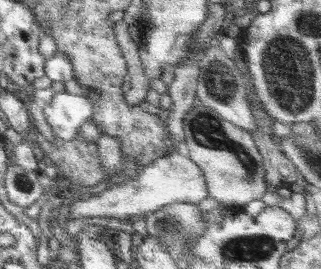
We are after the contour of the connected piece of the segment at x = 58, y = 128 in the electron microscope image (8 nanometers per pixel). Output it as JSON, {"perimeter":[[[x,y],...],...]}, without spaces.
{"perimeter":[[[64,91],[56,93],[49,104],[42,104],[46,124],[57,138],[68,142],[79,132],[80,126],[91,118],[93,104],[85,97]]]}

